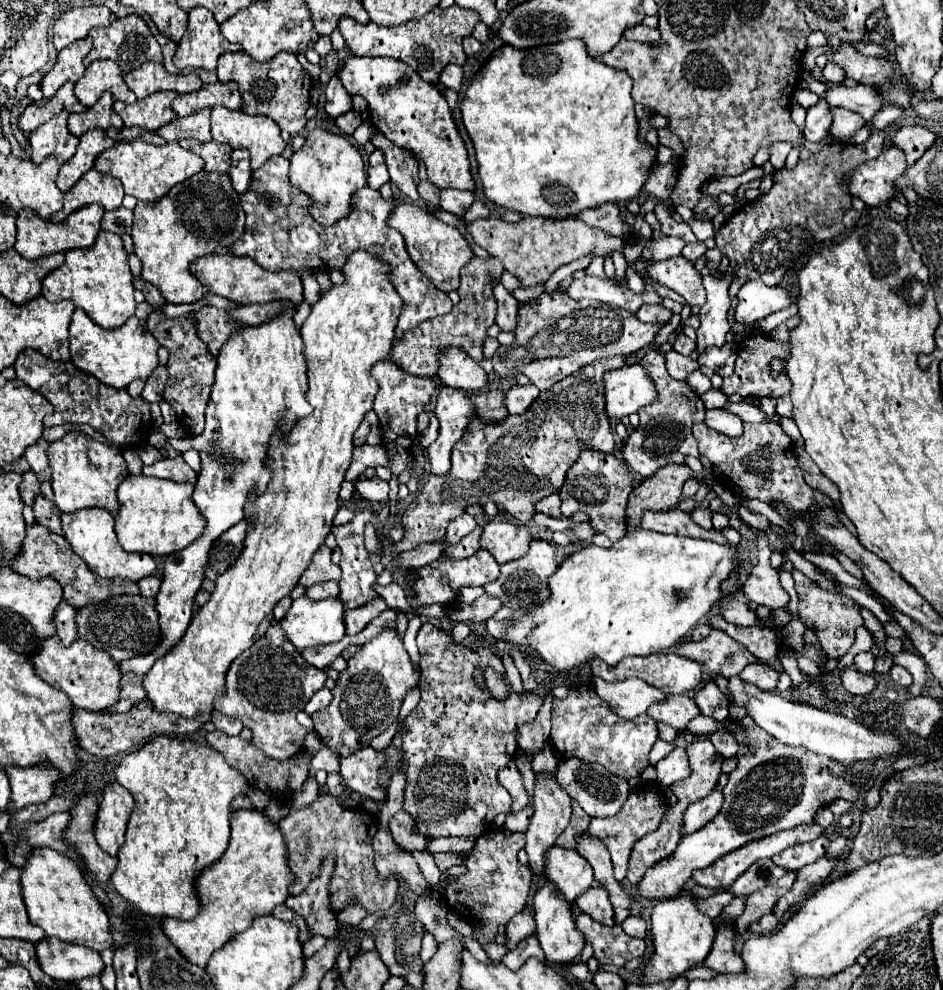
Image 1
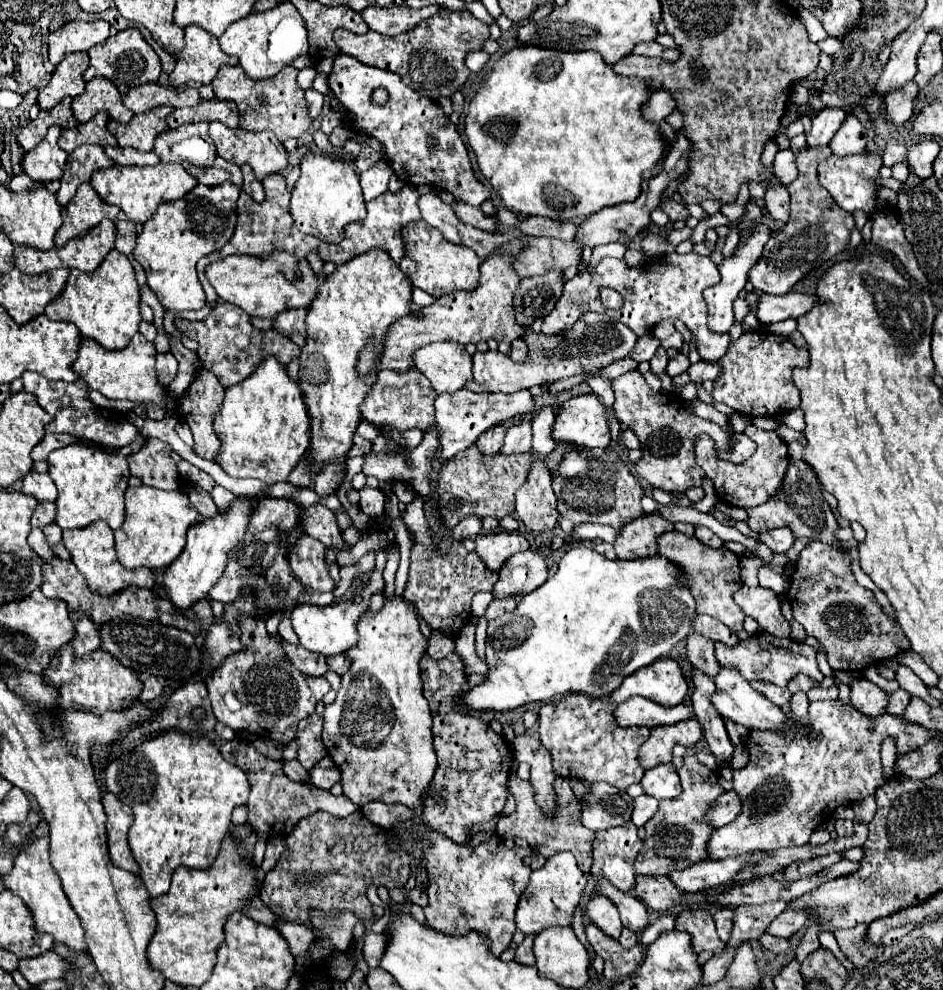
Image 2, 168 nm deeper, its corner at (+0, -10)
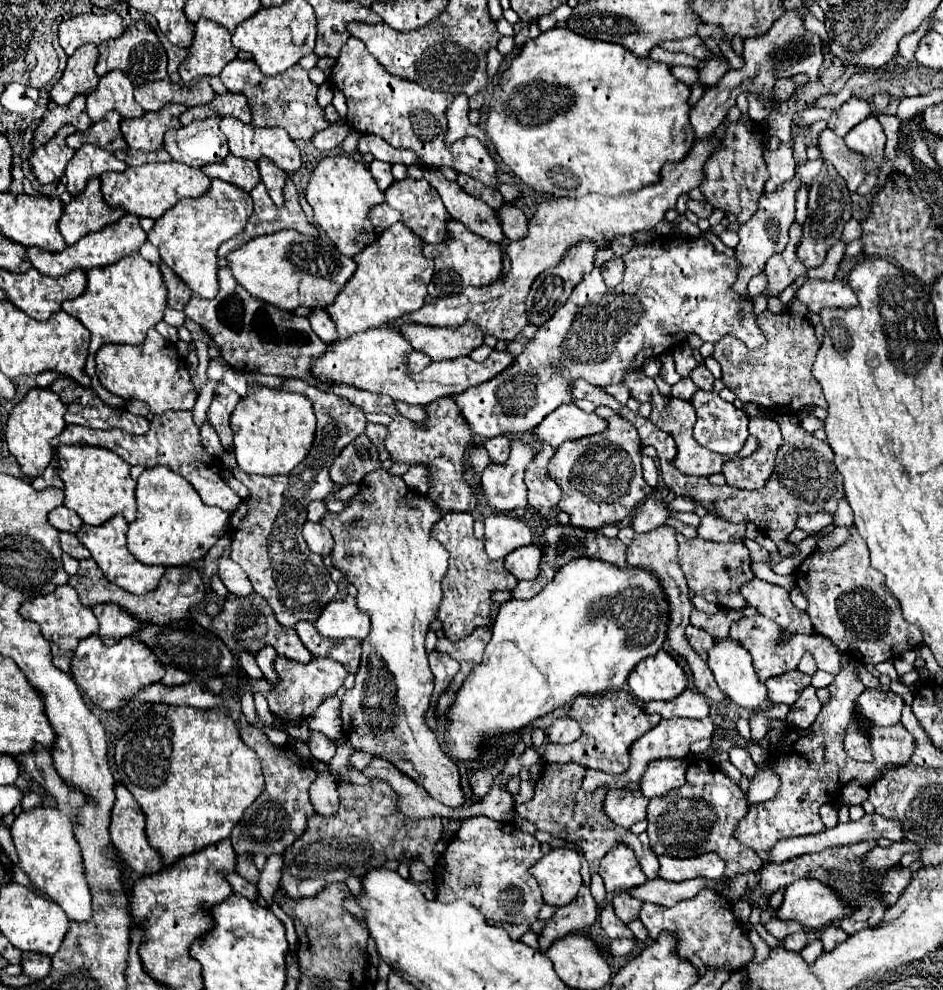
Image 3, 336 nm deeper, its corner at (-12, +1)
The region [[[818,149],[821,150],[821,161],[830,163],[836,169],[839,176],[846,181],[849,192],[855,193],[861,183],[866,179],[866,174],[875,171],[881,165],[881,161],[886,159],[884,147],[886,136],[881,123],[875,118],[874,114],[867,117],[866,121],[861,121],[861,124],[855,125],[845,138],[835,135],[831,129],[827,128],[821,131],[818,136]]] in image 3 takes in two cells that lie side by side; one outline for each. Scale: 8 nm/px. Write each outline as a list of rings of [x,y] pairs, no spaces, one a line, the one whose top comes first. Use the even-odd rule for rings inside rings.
[[[874,114],[867,117],[866,121],[855,125],[844,138],[848,149],[858,153],[866,174],[875,171],[886,159],[884,147],[886,136],[881,123]]]
[[[829,128],[821,131],[818,138],[817,146],[821,150],[821,161],[832,164],[839,176],[846,181],[849,192],[855,193],[866,179],[866,171],[858,153],[848,149],[844,138],[835,135]]]

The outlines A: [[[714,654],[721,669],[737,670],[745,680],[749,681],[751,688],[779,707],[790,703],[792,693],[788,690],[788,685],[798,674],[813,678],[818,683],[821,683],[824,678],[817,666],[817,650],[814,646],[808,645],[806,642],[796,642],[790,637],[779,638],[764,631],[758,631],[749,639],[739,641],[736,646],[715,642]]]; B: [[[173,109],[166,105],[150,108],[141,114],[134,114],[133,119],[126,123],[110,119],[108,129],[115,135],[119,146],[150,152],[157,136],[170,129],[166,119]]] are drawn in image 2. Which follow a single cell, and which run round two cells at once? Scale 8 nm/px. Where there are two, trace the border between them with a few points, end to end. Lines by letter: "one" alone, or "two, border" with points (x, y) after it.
A: two, border (749, 681), (752, 679), (762, 679), (787, 688)
B: one

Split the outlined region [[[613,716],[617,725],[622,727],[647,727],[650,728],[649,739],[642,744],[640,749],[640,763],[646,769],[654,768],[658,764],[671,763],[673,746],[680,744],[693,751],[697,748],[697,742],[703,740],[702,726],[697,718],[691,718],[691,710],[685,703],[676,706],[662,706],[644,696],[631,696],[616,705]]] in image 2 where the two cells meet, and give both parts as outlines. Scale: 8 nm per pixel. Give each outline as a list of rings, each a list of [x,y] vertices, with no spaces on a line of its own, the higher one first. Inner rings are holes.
[[[631,696],[616,705],[613,716],[622,727],[647,727],[672,725],[691,716],[685,703],[676,706],[662,706],[644,696]]]
[[[689,717],[672,725],[650,728],[649,739],[640,749],[640,763],[646,769],[658,764],[671,763],[673,746],[680,744],[693,751],[703,740],[702,726],[697,718]]]

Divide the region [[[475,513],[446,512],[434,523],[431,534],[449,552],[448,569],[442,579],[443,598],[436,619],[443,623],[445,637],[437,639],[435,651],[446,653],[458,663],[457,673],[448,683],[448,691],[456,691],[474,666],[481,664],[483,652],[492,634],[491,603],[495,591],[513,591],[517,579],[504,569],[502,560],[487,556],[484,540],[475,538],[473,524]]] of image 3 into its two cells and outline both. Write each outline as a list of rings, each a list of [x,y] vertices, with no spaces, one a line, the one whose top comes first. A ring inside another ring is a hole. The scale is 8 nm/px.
[[[446,512],[434,523],[431,534],[449,552],[448,569],[442,579],[443,598],[436,619],[443,623],[442,630],[449,641],[461,641],[471,635],[475,629],[491,628],[492,593],[495,591],[513,591],[517,579],[504,569],[502,560],[493,560],[487,556],[484,540],[475,538],[473,524],[475,513]]]
[[[490,628],[475,629],[471,635],[461,639],[461,641],[452,642],[445,637],[437,639],[435,651],[446,653],[458,663],[457,673],[448,683],[448,691],[456,691],[469,673],[473,671],[474,666],[481,664],[483,652],[489,643],[492,631]]]

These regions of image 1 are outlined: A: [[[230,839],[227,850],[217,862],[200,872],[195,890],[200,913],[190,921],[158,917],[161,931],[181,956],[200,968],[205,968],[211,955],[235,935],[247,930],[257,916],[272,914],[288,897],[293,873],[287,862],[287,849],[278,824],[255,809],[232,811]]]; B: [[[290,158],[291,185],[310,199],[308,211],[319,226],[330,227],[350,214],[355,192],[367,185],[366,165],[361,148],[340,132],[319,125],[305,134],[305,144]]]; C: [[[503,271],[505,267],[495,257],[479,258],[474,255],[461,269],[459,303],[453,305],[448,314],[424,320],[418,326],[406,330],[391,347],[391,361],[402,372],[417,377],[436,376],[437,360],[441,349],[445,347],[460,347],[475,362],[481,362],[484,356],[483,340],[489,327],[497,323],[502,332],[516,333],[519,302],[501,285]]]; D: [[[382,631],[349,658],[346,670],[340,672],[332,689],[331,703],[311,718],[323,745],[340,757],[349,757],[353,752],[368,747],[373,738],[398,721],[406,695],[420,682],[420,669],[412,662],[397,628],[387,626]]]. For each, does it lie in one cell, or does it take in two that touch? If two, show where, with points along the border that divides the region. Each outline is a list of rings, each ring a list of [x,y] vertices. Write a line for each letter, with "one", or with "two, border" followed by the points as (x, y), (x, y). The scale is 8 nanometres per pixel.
A: one
B: one
C: two, border (499, 283), (493, 288), (494, 300), (496, 302), (496, 322)
D: one

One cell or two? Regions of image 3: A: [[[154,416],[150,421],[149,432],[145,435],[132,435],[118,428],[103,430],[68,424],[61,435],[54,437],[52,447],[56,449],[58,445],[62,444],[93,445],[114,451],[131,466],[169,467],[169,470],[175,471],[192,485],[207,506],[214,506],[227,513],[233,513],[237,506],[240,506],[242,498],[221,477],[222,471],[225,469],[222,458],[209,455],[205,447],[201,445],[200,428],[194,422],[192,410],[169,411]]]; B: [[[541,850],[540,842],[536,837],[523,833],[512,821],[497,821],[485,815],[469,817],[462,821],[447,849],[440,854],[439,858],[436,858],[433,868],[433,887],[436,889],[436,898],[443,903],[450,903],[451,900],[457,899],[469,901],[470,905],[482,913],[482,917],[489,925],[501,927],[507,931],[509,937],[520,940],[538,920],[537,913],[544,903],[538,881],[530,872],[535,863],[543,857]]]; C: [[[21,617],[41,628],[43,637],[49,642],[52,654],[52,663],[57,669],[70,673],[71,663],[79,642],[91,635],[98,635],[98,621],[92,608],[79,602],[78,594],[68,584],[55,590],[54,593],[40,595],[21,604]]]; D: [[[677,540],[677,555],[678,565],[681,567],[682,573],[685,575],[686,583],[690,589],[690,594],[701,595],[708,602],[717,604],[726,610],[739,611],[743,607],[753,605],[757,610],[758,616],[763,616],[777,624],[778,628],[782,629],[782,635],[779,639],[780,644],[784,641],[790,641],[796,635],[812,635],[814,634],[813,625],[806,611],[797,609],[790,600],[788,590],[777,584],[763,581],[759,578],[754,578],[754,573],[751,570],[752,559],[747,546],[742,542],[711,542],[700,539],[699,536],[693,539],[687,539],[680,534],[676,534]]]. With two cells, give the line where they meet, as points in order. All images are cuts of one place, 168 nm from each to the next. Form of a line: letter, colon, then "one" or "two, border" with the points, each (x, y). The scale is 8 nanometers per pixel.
A: one
B: one
C: one
D: two, border (753, 578), (747, 580), (738, 589), (740, 595), (747, 603)

